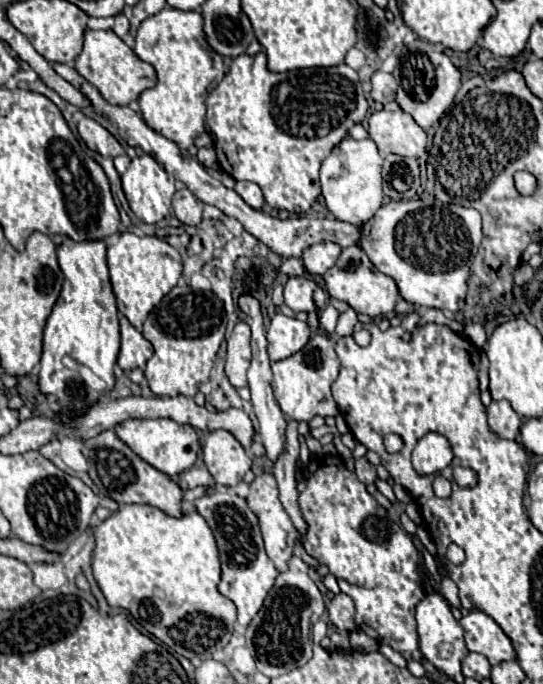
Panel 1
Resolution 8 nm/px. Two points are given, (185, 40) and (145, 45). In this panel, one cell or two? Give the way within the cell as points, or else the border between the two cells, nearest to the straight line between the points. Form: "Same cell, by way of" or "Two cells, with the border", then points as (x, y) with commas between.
Same cell, by way of (169, 46), (161, 27)

